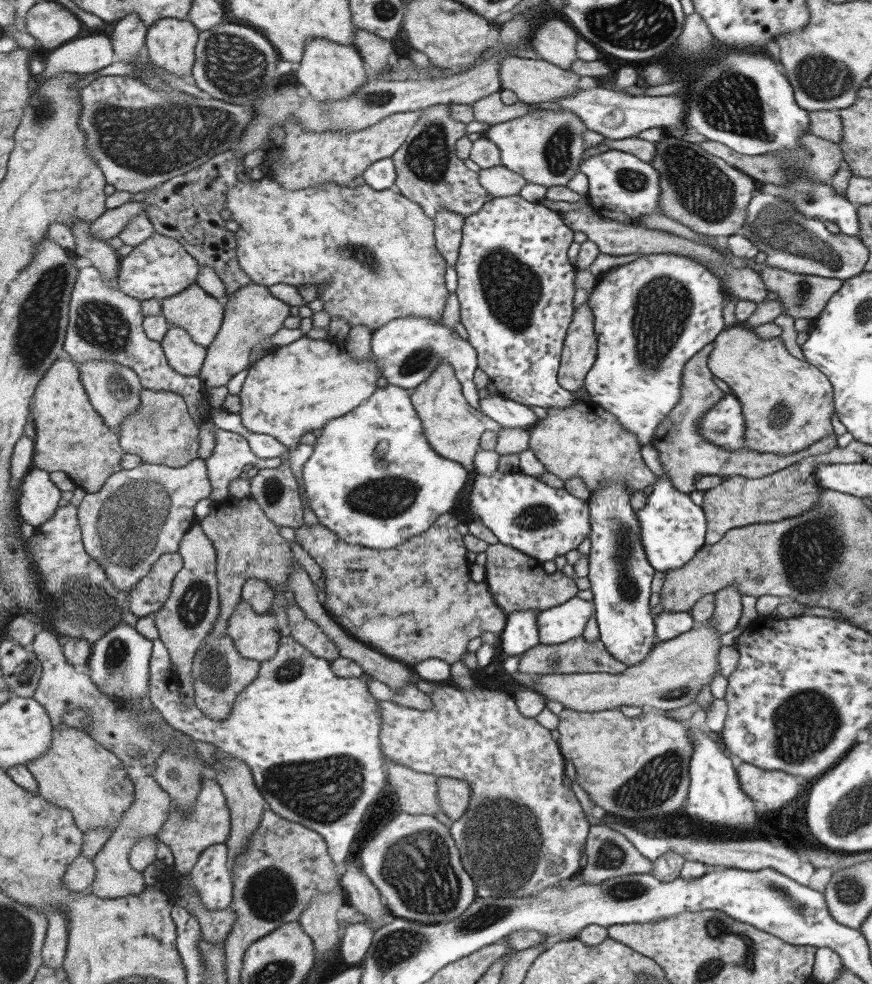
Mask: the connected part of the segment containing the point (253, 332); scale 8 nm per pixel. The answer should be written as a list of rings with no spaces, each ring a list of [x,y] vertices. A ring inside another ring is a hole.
[[[253,282],[238,288],[228,299],[223,298],[222,301],[220,329],[206,348],[204,361],[198,372],[205,389],[223,386],[231,376],[247,369],[252,348],[275,334],[289,316],[288,304],[271,296],[268,287]]]

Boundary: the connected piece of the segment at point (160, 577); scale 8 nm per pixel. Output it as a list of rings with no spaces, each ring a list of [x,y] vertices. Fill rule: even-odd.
[[[177,552],[159,557],[149,572],[128,590],[129,612],[138,618],[156,613],[167,600],[173,577],[181,567],[182,559]]]

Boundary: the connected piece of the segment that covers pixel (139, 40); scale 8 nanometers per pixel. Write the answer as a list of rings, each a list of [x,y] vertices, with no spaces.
[[[137,14],[123,16],[110,25],[109,40],[114,52],[115,60],[133,62],[144,46],[146,26]]]

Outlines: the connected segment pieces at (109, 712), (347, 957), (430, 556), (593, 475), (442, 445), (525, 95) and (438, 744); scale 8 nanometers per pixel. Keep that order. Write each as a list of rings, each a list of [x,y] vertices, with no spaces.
[[[38,628],[28,649],[35,654],[41,666],[38,685],[32,698],[45,709],[52,728],[64,728],[62,714],[72,708],[88,712],[88,721],[79,729],[112,752],[121,761],[129,780],[134,784],[133,802],[127,807],[105,844],[92,858],[95,874],[89,892],[93,896],[106,899],[140,894],[146,885],[142,873],[130,867],[128,856],[138,838],[156,835],[169,814],[171,801],[169,795],[152,776],[156,767],[155,759],[162,753],[164,746],[142,729],[131,711],[122,710],[101,695],[87,674],[75,672],[62,655],[62,640],[54,632]]]
[[[361,922],[347,924],[341,930],[339,953],[344,967],[359,966],[369,948],[372,932]]]
[[[450,512],[443,513],[427,530],[391,550],[349,545],[320,524],[307,527],[302,523],[294,529],[294,541],[316,561],[325,575],[325,609],[332,619],[349,636],[405,665],[412,674],[413,684],[421,679],[412,670],[416,664],[428,658],[438,658],[451,665],[461,660],[466,652],[465,644],[471,638],[477,638],[483,632],[499,636],[506,621],[506,614],[494,603],[485,582],[474,582],[469,578],[466,539],[457,531],[457,523]]]
[[[582,400],[573,403],[567,408],[548,408],[547,416],[540,418],[528,431],[528,450],[544,466],[544,470],[557,476],[560,480],[569,478],[579,478],[589,494],[599,491],[607,483],[621,483],[625,485],[631,494],[642,491],[647,486],[653,486],[657,482],[657,477],[653,475],[641,460],[639,450],[642,446],[637,444],[637,438],[631,432],[621,428],[621,424],[615,417],[605,412],[598,404],[584,402]]]
[[[439,363],[429,376],[410,390],[410,401],[415,409],[425,442],[441,458],[463,464],[468,472],[474,473],[473,457],[477,453],[478,442],[483,432],[499,432],[498,426],[489,417],[471,407],[465,400],[459,381],[449,363]]]
[[[505,57],[499,59],[499,83],[500,88],[512,90],[519,101],[528,104],[537,104],[539,102],[558,102],[559,99],[570,97],[578,88],[577,82],[579,75],[569,71],[554,67],[553,64],[547,64],[542,60]]]
[[[435,686],[433,693],[427,695],[433,703],[429,710],[415,710],[399,706],[394,702],[378,701],[380,711],[380,731],[379,744],[382,754],[392,760],[395,764],[405,766],[407,769],[414,770],[423,774],[436,777],[449,777],[464,780],[469,784],[470,794],[468,807],[463,816],[453,821],[450,826],[450,835],[458,848],[460,854],[460,863],[464,871],[474,882],[476,897],[493,898],[495,896],[517,896],[527,897],[539,893],[542,888],[548,886],[558,886],[561,880],[575,877],[579,870],[579,858],[584,852],[584,840],[588,835],[588,823],[583,817],[583,812],[579,806],[579,801],[573,795],[570,787],[563,785],[564,758],[561,756],[557,741],[553,740],[549,734],[550,730],[543,728],[534,718],[525,718],[518,710],[510,692],[499,693],[498,691],[487,691],[475,688],[473,691],[461,691],[461,689],[452,688],[452,686]]]

